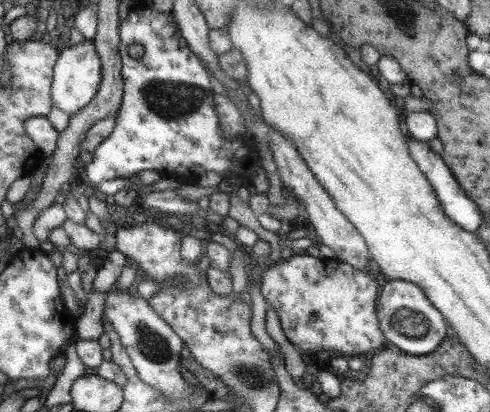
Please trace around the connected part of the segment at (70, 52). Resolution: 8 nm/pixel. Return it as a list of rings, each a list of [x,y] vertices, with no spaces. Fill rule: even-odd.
[[[85,40],[74,46],[66,45],[58,49],[49,91],[51,104],[66,115],[74,115],[94,97],[100,83],[100,76],[100,61],[92,40]]]

